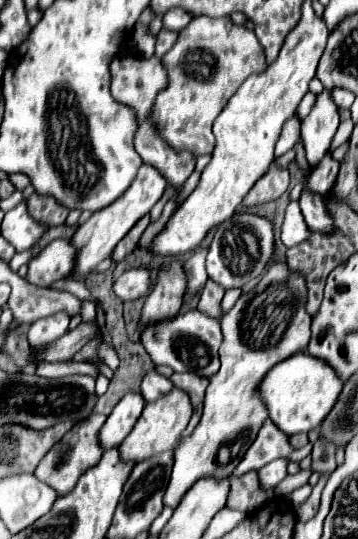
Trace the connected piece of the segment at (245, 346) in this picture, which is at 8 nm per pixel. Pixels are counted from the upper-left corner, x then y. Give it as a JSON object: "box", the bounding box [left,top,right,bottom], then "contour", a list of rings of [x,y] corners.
{"box":[164,262,312,508],"contour":[[[274,262],[268,272],[262,276],[262,280],[246,294],[238,298],[234,308],[222,316],[222,336],[224,342],[220,346],[220,362],[222,368],[218,374],[210,378],[210,386],[206,390],[206,400],[204,400],[204,414],[200,424],[196,426],[194,434],[178,444],[174,450],[174,470],[170,484],[164,494],[164,504],[170,508],[176,508],[182,500],[182,496],[190,490],[190,486],[200,480],[200,478],[228,478],[232,470],[238,466],[250,444],[254,442],[258,430],[262,424],[268,420],[268,408],[264,400],[258,396],[258,384],[278,362],[304,352],[308,342],[310,342],[310,320],[312,316],[306,312],[306,300],[308,300],[308,290],[306,290],[306,280],[300,272],[292,272],[286,262]]]}

